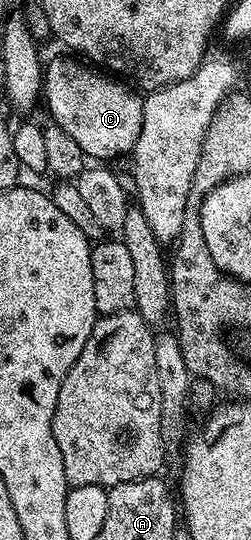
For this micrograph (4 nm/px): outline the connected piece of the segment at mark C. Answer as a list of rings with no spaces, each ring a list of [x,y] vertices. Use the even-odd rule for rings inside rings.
[[[67,56],[60,60],[48,59],[45,64],[42,99],[45,104],[47,100],[47,108],[51,111],[52,118],[71,139],[68,141],[74,147],[80,148],[84,156],[92,161],[111,162],[107,160],[114,156],[126,157],[141,134],[144,97],[128,87],[122,79],[104,74],[98,67],[82,59]]]

